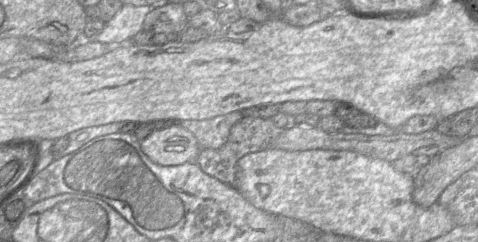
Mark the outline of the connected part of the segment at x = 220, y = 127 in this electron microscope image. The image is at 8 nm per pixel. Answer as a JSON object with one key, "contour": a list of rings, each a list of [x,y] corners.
{"contour":[[[234,111],[206,120],[176,120],[175,124],[190,131],[202,149],[218,149],[227,141],[232,126],[242,118],[242,111]]]}

